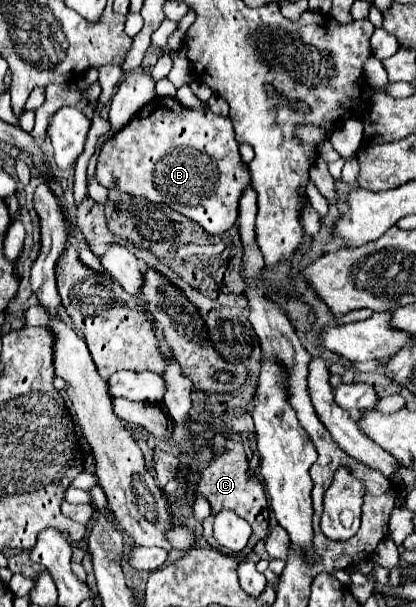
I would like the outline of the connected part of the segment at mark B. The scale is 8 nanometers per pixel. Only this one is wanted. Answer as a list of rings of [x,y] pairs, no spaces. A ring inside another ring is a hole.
[[[159,96],[141,108],[141,112],[125,128],[121,128],[121,132],[103,144],[97,162],[97,180],[105,188],[117,188],[121,192],[147,198],[149,202],[169,204],[169,208],[195,220],[209,234],[223,234],[237,222],[241,194],[251,184],[249,166],[239,156],[239,144],[229,118],[221,118],[209,110],[189,110],[173,98]]]

